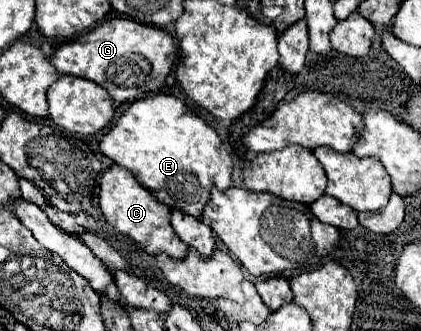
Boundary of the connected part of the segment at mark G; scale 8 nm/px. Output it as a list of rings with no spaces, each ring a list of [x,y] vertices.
[[[113,18],[99,24],[85,36],[61,44],[51,58],[51,64],[61,74],[93,80],[95,84],[103,86],[117,104],[123,104],[145,98],[163,88],[175,60],[177,46],[171,34],[131,18]]]

